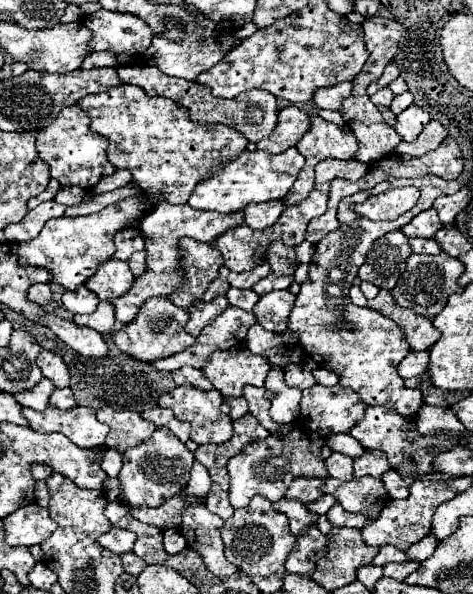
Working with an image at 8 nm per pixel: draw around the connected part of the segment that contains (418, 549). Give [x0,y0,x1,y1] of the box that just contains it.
[406,532,438,562]

